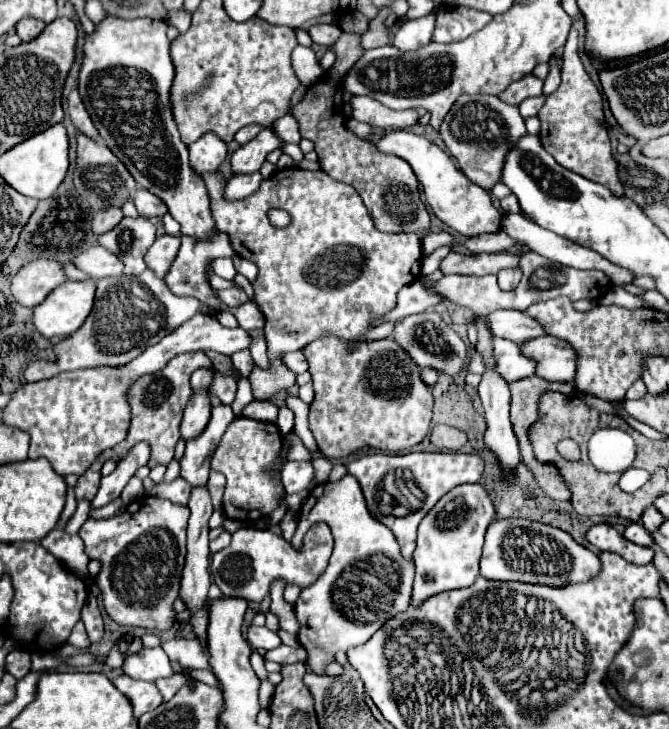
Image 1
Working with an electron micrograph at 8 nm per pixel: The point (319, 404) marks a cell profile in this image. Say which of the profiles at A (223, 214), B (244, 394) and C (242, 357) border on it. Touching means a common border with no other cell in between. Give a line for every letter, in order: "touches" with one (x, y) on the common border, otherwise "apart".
A: touches (336, 335)
B: apart
C: apart

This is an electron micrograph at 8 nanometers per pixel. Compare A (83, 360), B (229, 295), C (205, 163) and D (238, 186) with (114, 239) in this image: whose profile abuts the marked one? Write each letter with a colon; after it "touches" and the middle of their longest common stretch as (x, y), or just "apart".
A: touches (135, 274)
B: apart
C: apart
D: apart

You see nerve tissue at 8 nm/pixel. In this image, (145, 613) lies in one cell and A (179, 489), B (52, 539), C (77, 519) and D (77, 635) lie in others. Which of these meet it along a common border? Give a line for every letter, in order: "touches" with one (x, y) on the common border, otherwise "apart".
A: touches (169, 500)
B: touches (84, 546)
C: touches (82, 525)
D: apart

